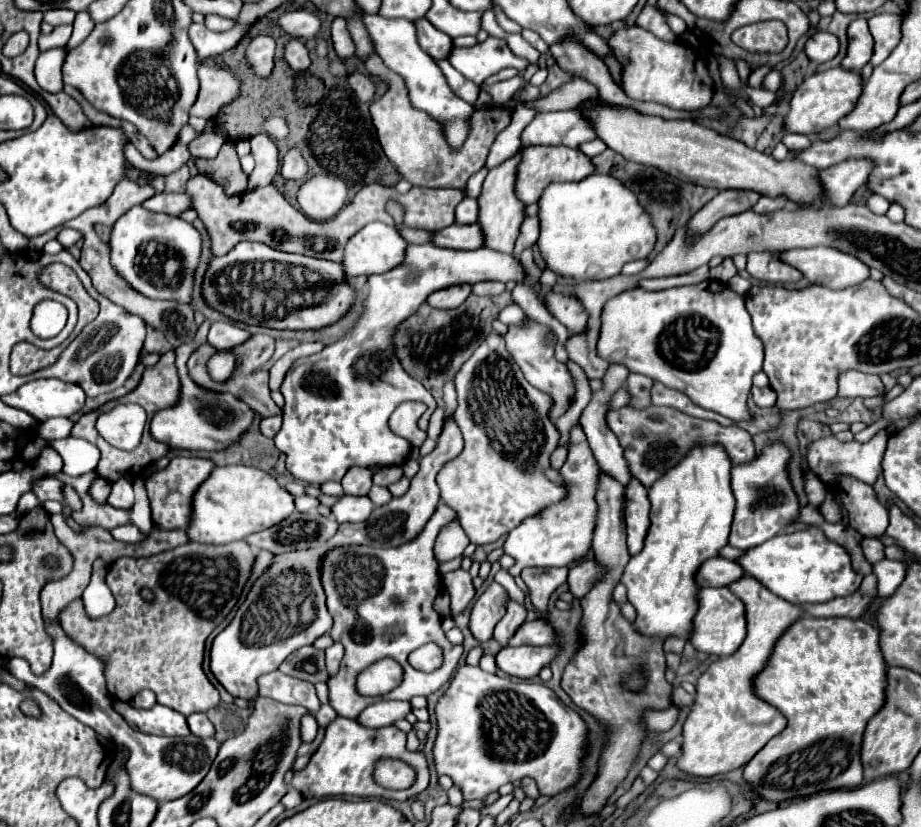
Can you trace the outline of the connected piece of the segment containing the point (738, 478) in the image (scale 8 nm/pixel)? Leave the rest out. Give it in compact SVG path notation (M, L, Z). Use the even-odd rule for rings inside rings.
M784 442L766 444L752 462L744 462L732 468L732 492L736 498L736 512L730 530L728 544L740 550L762 544L774 538L780 530L796 522L800 514L800 502L788 476L788 462L792 458L790 448Z

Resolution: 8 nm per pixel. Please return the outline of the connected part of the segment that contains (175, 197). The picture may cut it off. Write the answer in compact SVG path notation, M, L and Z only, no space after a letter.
M158 192L152 198L144 200L142 206L152 212L164 212L164 214L180 214L182 210L190 208L190 198L186 194L168 194L168 192Z

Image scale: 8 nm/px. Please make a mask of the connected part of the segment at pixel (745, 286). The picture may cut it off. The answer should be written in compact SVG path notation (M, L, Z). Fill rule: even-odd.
M736 274L728 282L728 287L740 295L746 295L751 288L751 282L748 279L745 279L740 275Z

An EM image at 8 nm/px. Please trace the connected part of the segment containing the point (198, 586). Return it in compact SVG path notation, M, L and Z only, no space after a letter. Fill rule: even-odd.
M244 540L230 542L224 546L214 544L198 544L190 542L184 546L178 546L168 552L160 552L156 556L148 558L118 558L110 564L106 582L116 598L116 610L110 612L104 618L88 618L84 606L80 606L80 600L72 602L68 610L60 616L62 628L66 628L66 634L72 636L80 646L84 646L88 652L106 656L106 686L112 698L130 702L140 690L148 688L156 694L156 700L164 706L170 706L184 716L192 712L206 712L220 704L218 690L210 684L202 670L202 658L204 658L204 642L210 636L210 632L228 616L228 612L236 606L238 594L242 592L250 568L254 562L254 552ZM140 590L150 590L154 594L152 600L142 598Z

